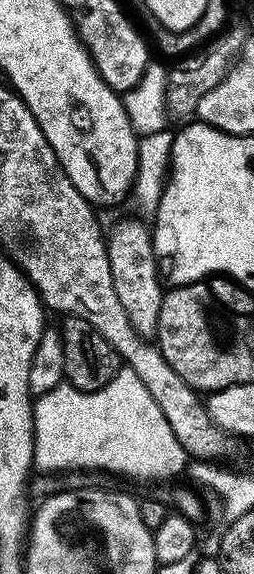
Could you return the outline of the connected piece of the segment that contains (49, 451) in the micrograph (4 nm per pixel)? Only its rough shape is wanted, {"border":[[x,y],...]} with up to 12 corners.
{"border":[[133,370],[33,404],[33,465],[173,478],[187,455]]}

